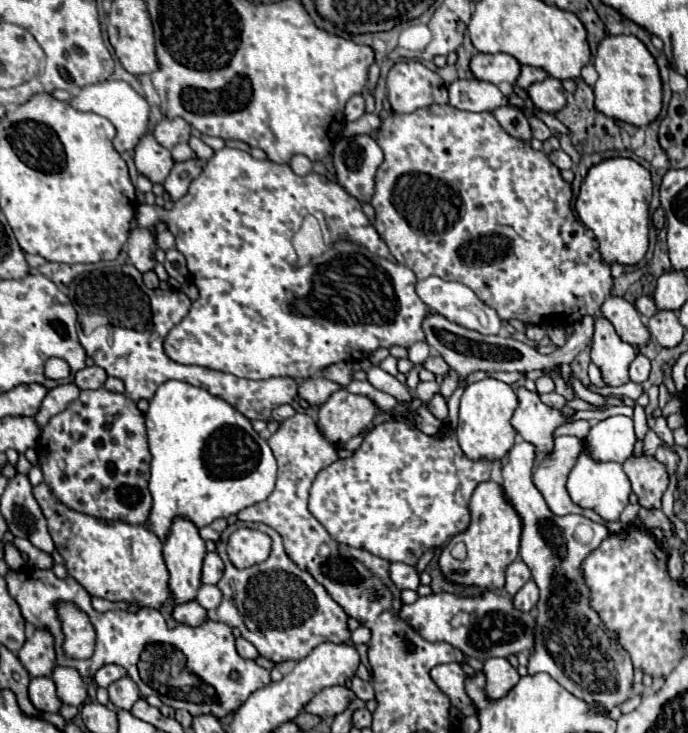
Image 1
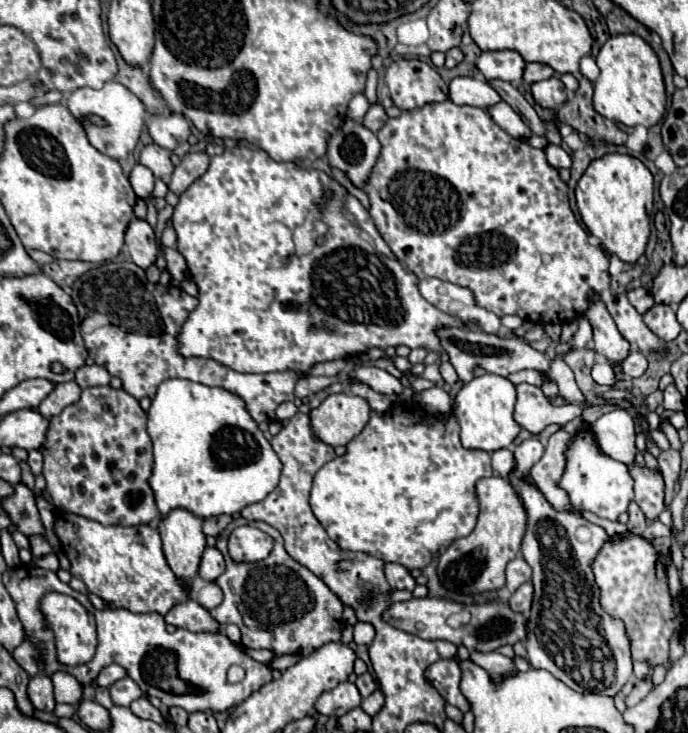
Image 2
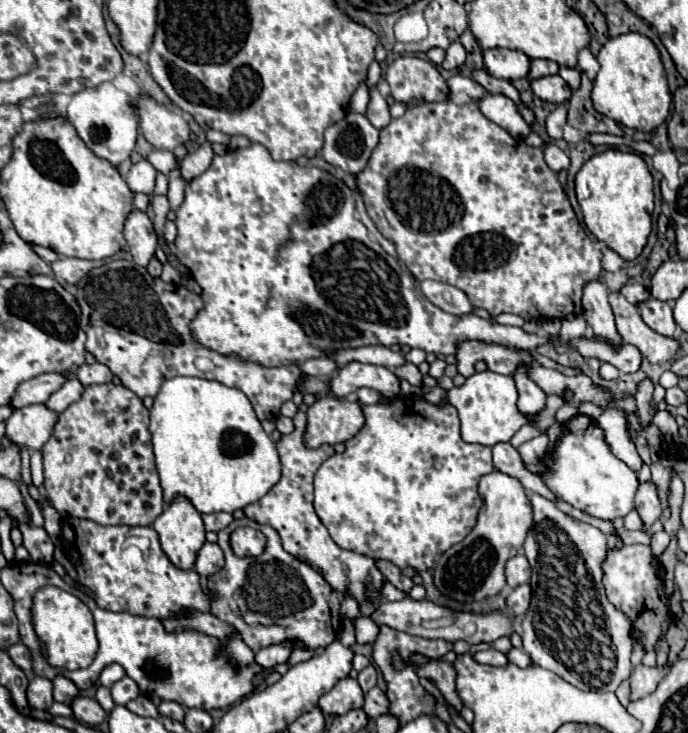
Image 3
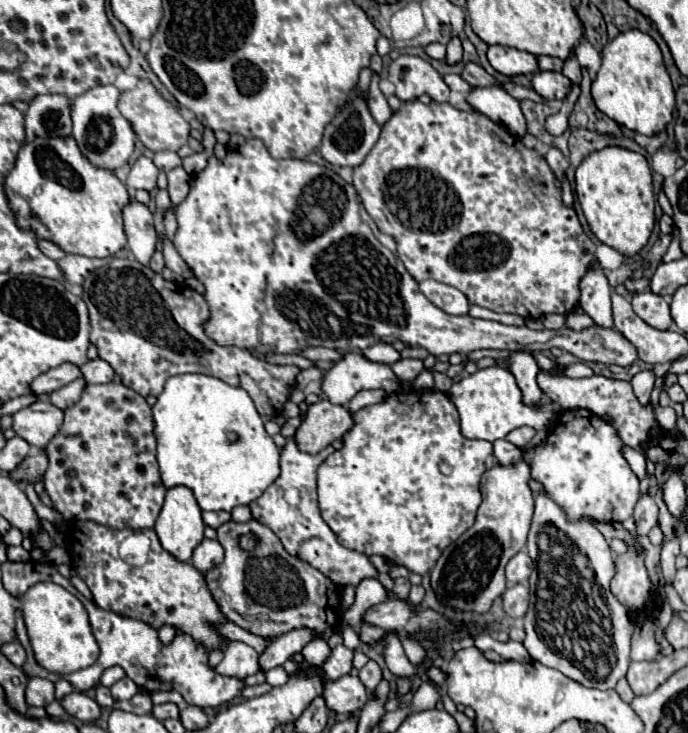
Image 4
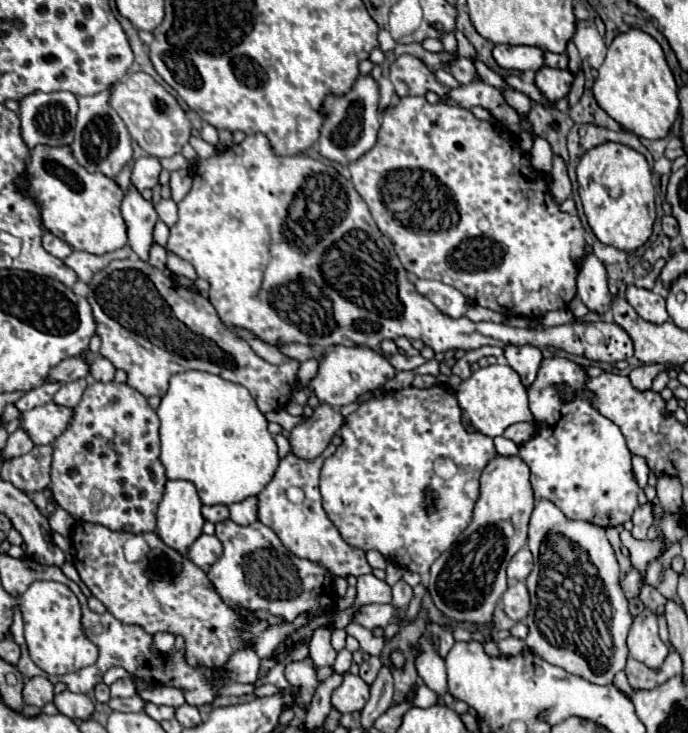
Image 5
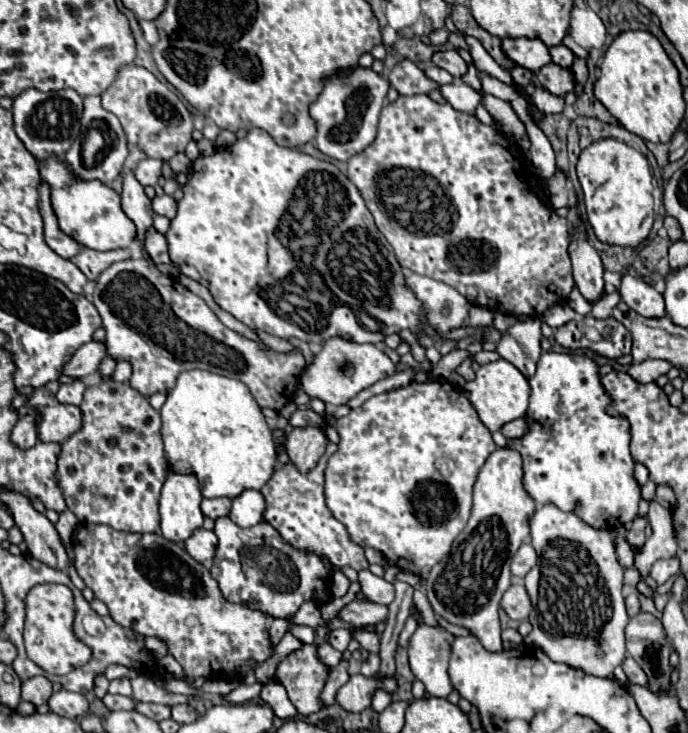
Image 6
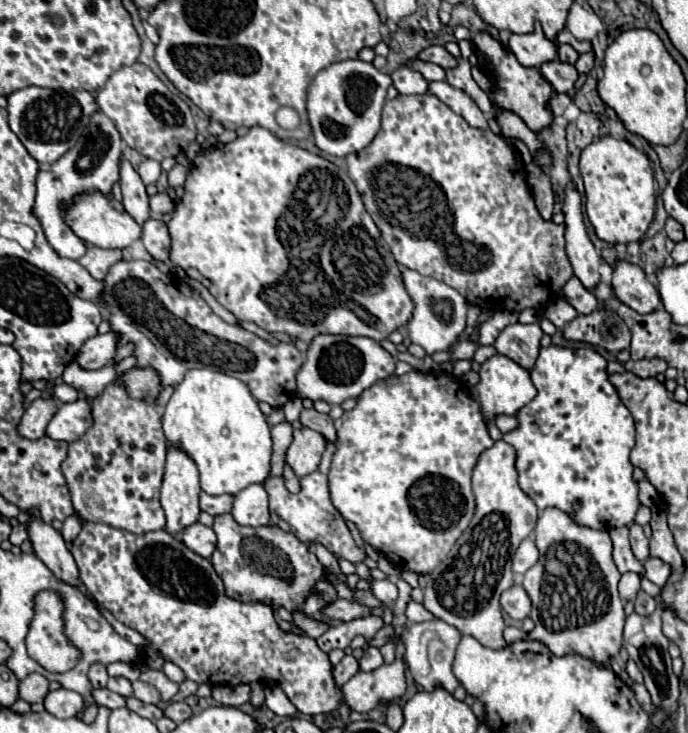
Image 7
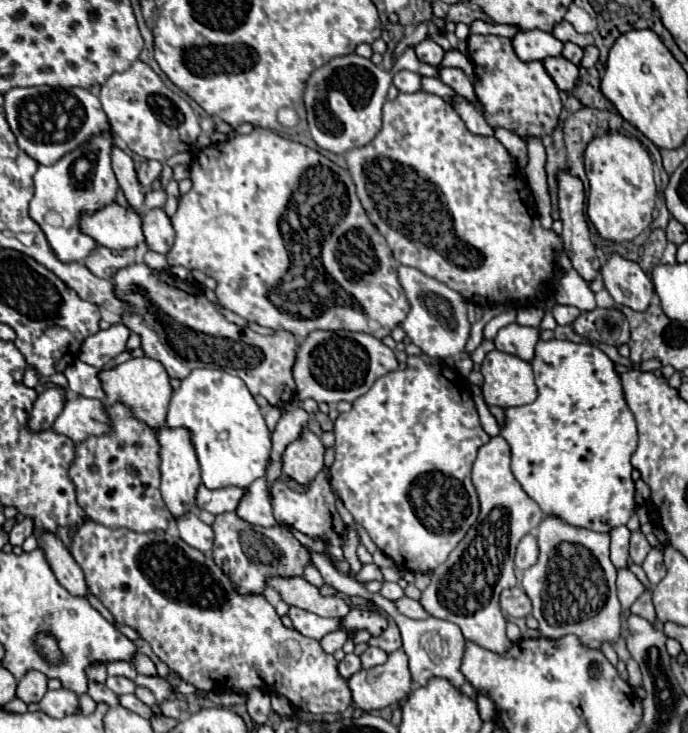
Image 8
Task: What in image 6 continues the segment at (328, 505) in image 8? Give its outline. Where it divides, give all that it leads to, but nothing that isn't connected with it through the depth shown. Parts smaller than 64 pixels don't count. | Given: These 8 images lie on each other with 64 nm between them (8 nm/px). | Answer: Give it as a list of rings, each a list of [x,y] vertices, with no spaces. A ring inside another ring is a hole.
[[[330,442],[318,466],[306,474],[298,472],[292,462],[276,470],[272,478],[262,486],[262,494],[266,498],[264,520],[272,524],[284,536],[284,540],[288,540],[288,544],[292,544],[294,548],[316,552],[318,556],[326,556],[336,568],[342,568],[348,564],[354,570],[362,570],[362,568],[368,568],[364,548],[352,542],[346,526],[334,518],[334,514],[330,512],[324,500],[324,470],[326,470],[328,458],[334,452],[336,452],[336,444]]]

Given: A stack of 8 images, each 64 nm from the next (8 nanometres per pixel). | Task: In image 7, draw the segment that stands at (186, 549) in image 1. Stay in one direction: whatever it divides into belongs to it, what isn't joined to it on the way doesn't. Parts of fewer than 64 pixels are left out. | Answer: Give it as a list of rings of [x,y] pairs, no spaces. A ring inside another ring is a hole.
[[[166,444],[166,464],[164,464],[164,482],[160,488],[160,502],[166,512],[166,532],[178,534],[182,532],[188,524],[194,524],[198,520],[200,508],[198,508],[198,496],[200,496],[200,480],[198,480],[198,468],[194,460],[176,444]]]

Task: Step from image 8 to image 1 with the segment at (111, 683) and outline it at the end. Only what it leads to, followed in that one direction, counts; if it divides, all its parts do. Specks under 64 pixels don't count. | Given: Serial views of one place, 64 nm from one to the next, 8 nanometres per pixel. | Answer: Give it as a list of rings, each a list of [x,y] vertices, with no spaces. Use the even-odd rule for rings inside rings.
[[[124,676],[116,682],[112,682],[108,686],[108,694],[110,694],[110,702],[118,708],[124,708],[124,710],[130,710],[132,704],[140,698],[140,690],[138,686],[132,682],[130,676]]]

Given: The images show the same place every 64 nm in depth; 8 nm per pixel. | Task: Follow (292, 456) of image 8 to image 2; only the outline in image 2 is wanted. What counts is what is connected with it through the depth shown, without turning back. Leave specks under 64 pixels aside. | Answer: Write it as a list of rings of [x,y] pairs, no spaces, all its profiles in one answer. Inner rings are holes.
[[[332,394],[310,412],[316,440],[330,446],[346,446],[362,432],[370,416],[370,406],[360,396]]]

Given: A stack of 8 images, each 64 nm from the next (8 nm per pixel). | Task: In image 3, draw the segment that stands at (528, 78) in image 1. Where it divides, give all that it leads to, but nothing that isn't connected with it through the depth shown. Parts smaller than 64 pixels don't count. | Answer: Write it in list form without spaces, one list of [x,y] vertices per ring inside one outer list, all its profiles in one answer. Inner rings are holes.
[[[532,60],[532,68],[528,78],[536,78],[536,76],[548,76],[548,74],[558,74],[558,64],[552,60]]]

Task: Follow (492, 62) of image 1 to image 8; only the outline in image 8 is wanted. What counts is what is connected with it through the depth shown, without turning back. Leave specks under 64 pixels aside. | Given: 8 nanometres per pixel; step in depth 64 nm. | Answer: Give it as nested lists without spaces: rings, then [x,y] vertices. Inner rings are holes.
[[[538,28],[518,32],[512,42],[520,60],[544,60],[548,56],[560,56],[564,48],[564,44],[554,34]]]

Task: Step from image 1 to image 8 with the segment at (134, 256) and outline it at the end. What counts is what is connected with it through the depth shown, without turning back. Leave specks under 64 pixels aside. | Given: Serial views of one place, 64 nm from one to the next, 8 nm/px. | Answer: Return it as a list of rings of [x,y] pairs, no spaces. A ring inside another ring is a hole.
[[[116,144],[112,146],[110,158],[112,158],[112,168],[114,168],[114,174],[118,178],[118,184],[124,190],[132,210],[140,212],[140,208],[144,204],[144,192],[142,192],[142,186],[140,186],[140,182],[136,178],[132,158],[124,150],[120,150]]]

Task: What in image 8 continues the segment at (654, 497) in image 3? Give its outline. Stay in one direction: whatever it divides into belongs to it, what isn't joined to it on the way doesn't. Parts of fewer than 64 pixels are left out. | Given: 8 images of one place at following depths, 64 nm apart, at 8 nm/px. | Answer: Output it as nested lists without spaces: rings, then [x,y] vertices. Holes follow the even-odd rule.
[[[640,530],[632,532],[632,538],[630,538],[630,558],[636,562],[636,564],[642,564],[646,554],[652,550],[652,546],[648,544],[648,540],[644,538],[644,534]]]

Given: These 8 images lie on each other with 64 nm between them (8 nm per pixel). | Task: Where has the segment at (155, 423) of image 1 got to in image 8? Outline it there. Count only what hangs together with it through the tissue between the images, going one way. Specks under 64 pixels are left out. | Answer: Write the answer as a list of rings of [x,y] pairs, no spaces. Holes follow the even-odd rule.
[[[198,368],[192,370],[180,384],[180,388],[174,392],[168,408],[168,426],[184,426],[192,432],[192,442],[198,454],[198,462],[202,468],[202,482],[208,488],[226,488],[226,486],[250,486],[256,478],[262,478],[266,474],[266,460],[270,456],[270,432],[266,428],[264,416],[254,402],[250,390],[246,388],[244,380],[238,376],[232,376],[224,370],[212,370],[212,368]],[[220,434],[226,434],[224,440],[220,440]]]

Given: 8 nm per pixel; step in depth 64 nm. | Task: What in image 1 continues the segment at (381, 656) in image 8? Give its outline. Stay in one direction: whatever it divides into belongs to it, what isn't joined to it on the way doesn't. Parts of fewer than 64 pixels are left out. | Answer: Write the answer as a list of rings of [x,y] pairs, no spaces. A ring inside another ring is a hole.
[[[354,676],[352,678],[352,686],[350,686],[354,692],[356,692],[356,696],[360,698],[360,700],[372,700],[374,698],[374,688],[372,688],[372,682],[366,682],[366,680],[360,680],[358,676]]]

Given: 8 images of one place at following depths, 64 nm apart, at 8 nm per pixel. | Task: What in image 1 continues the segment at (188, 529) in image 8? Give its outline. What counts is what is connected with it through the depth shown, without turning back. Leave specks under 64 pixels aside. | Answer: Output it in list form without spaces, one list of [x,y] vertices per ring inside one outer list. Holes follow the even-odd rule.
[[[208,552],[204,556],[204,566],[202,566],[202,582],[204,584],[218,584],[220,576],[224,572],[224,562],[218,556],[218,552]]]

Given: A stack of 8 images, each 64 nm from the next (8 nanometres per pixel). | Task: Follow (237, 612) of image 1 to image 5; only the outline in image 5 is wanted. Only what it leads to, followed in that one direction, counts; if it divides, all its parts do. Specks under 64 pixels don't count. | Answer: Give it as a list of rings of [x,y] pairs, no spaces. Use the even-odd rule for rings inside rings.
[[[228,518],[216,524],[216,536],[222,542],[222,556],[210,566],[208,578],[220,598],[230,608],[236,608],[244,618],[276,624],[282,620],[292,622],[302,612],[318,616],[326,608],[334,608],[338,598],[334,590],[334,576],[318,562],[298,558],[286,550],[272,528],[262,522],[240,526]]]

